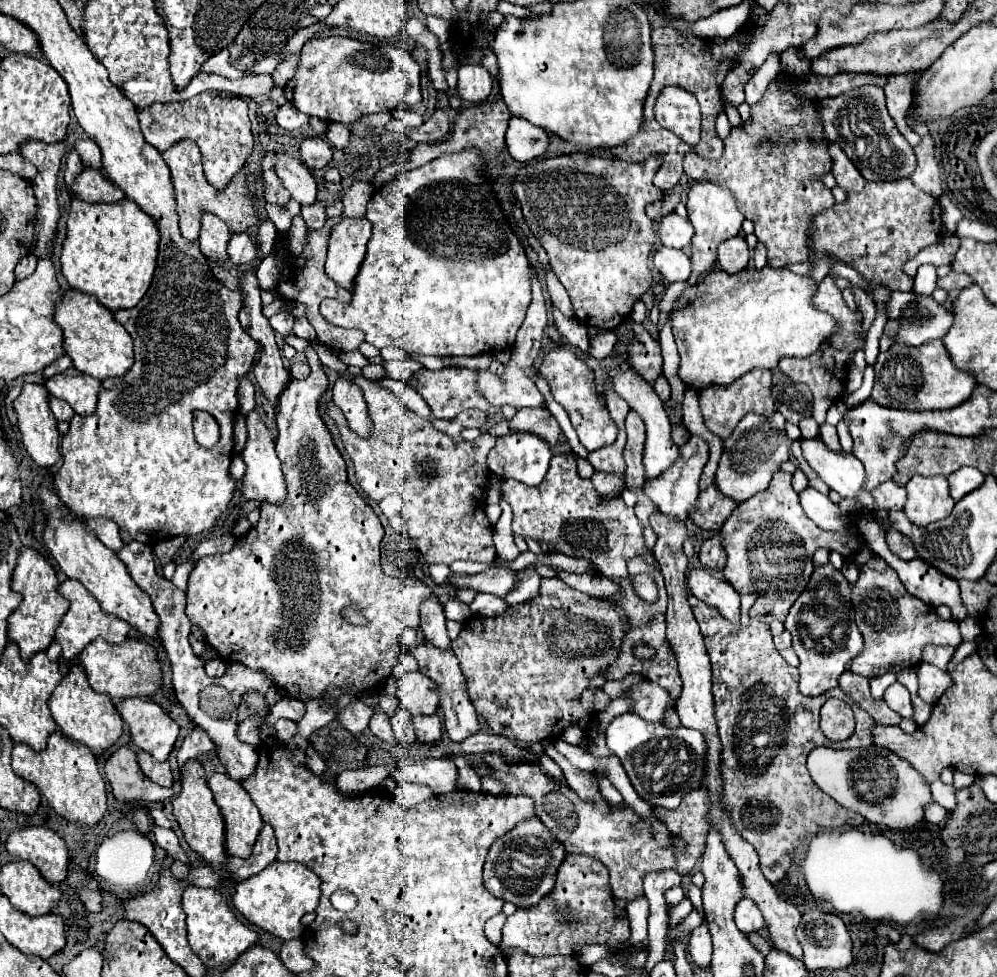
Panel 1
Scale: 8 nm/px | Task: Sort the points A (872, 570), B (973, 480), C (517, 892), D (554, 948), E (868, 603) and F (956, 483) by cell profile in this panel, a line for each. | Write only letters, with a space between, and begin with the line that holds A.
A E
B F
C
D

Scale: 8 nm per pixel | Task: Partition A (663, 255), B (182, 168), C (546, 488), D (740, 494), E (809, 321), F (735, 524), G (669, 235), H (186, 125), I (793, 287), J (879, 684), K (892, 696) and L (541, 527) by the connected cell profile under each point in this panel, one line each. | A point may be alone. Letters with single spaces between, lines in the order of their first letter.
A
B
C L
D
E I
F
G
H
J
K

